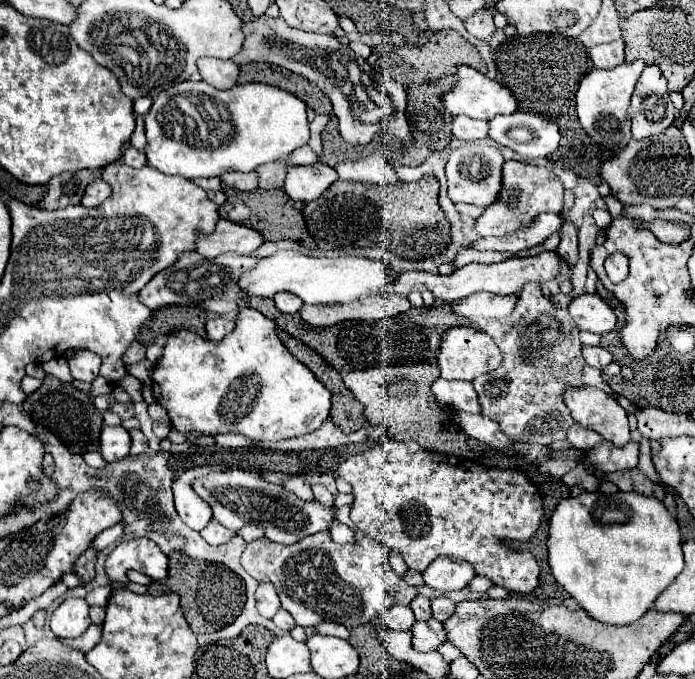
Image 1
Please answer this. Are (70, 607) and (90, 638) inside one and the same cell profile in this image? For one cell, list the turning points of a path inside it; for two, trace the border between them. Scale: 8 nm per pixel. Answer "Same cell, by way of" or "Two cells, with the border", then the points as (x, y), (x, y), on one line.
Two cells, with the border (59, 639), (74, 639), (82, 637), (82, 634), (84, 634), (84, 632), (88, 630), (91, 623)

